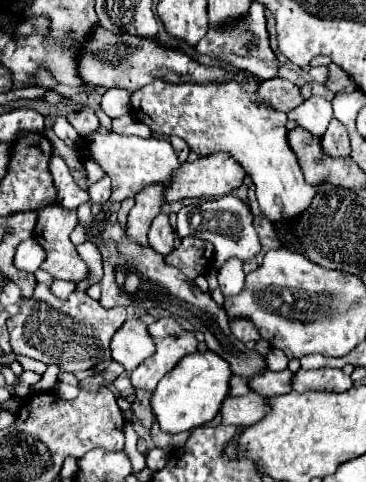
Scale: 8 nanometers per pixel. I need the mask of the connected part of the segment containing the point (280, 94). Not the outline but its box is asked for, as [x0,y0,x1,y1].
[254,77,304,113]

